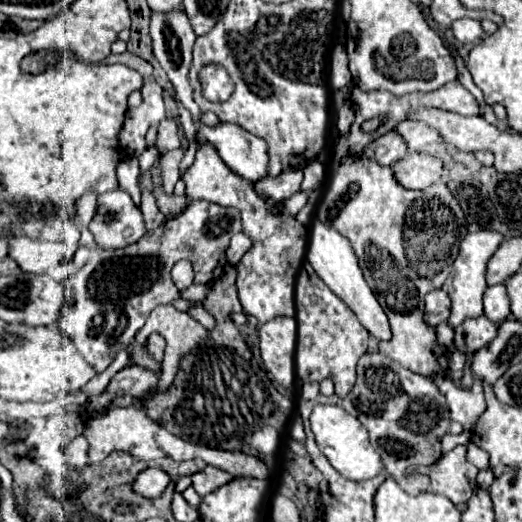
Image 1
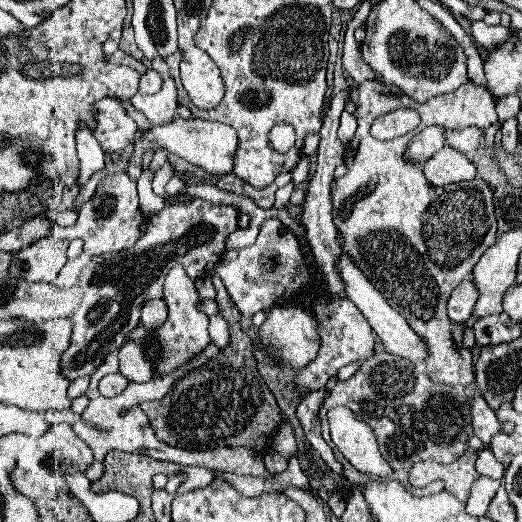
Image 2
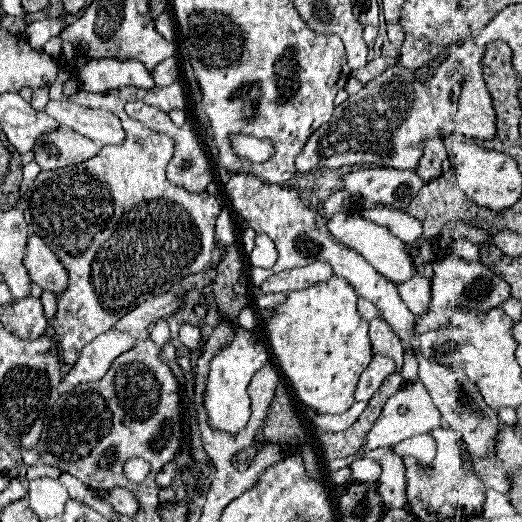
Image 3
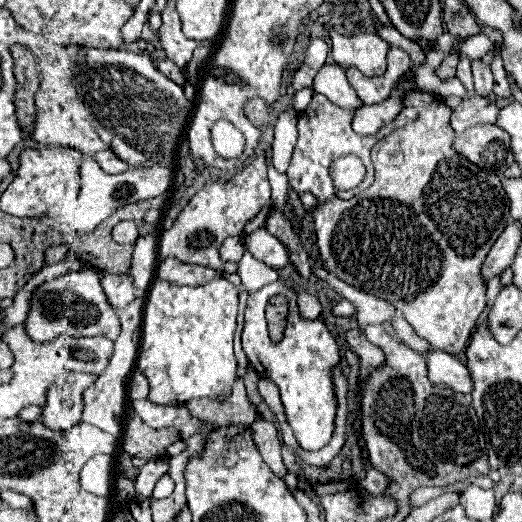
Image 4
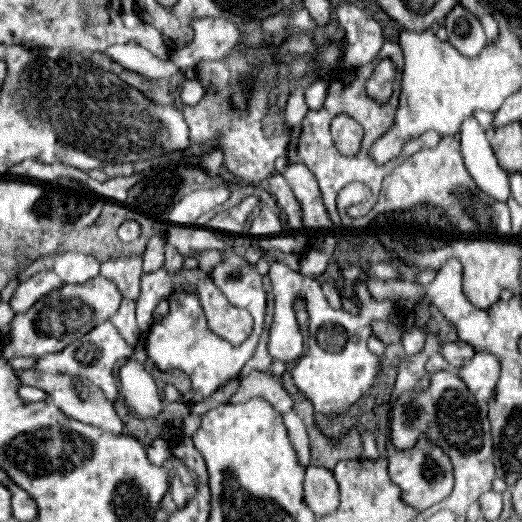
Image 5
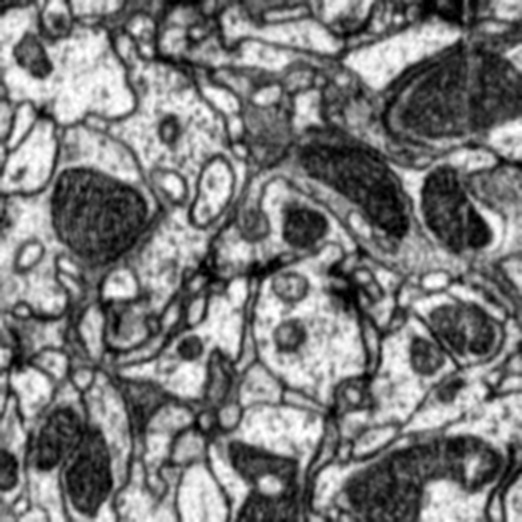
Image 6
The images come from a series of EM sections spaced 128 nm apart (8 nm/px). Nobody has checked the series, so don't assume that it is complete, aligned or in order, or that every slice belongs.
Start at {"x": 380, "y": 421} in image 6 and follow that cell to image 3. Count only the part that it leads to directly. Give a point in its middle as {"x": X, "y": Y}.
{"x": 483, "y": 352}

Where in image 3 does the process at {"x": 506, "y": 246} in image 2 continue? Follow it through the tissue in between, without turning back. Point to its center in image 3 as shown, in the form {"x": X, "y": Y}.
{"x": 6, "y": 233}

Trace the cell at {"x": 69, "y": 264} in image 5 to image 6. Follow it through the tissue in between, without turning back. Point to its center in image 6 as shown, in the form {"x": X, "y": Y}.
{"x": 435, "y": 282}

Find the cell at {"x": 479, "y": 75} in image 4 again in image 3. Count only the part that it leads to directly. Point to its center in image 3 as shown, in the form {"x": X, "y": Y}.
{"x": 39, "y": 98}

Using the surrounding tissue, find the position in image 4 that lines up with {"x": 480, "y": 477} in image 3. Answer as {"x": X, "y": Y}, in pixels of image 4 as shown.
{"x": 50, "y": 479}

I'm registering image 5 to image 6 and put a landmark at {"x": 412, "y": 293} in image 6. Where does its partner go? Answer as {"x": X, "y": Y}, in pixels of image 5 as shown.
{"x": 110, "y": 287}

